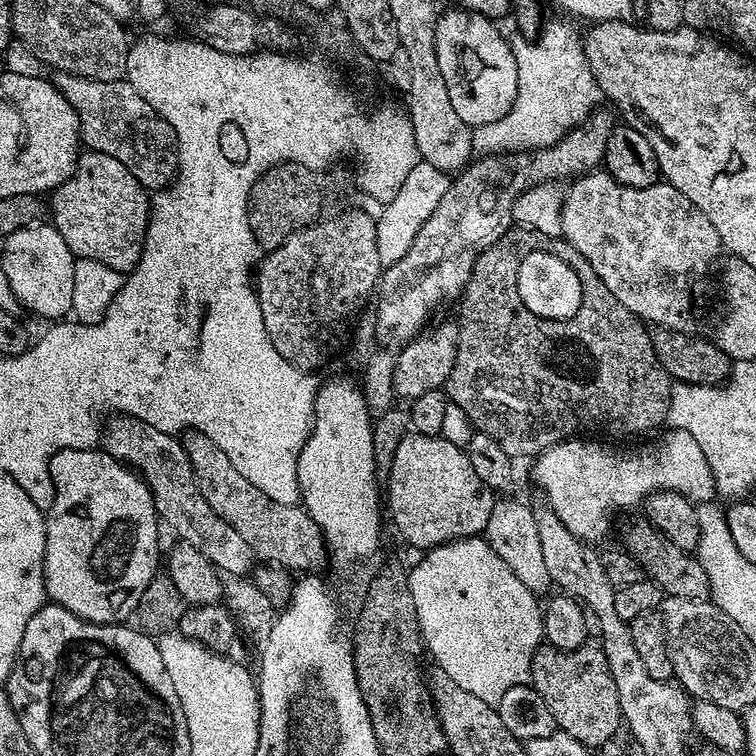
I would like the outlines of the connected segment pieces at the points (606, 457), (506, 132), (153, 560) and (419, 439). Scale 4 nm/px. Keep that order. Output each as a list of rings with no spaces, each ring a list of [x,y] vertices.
[[[672,428],[668,430],[661,440],[656,440],[653,444],[644,444],[641,448],[615,448],[612,444],[603,444],[600,438],[573,438],[571,440],[563,440],[560,444],[555,444],[552,448],[547,448],[545,452],[535,457],[532,468],[532,476],[536,479],[538,487],[544,491],[547,507],[554,510],[554,514],[558,514],[558,518],[562,518],[562,522],[566,526],[566,530],[574,533],[578,539],[589,542],[597,542],[612,528],[612,508],[632,508],[635,504],[643,505],[647,501],[648,496],[652,492],[680,492],[681,495],[688,497],[693,502],[708,502],[717,495],[716,483],[712,477],[710,470],[710,462],[706,458],[706,454],[702,454],[702,446],[698,446],[698,442],[694,442],[694,438],[686,430],[681,428]]]
[[[552,20],[549,24],[547,21],[534,42],[516,38],[511,41],[511,45],[514,58],[518,62],[518,94],[514,98],[514,106],[498,122],[472,128],[473,153],[494,156],[548,148],[551,144],[557,144],[563,136],[567,136],[573,128],[577,128],[581,122],[587,120],[597,107],[596,96],[598,100],[601,91],[596,85],[594,74],[590,74],[581,33],[579,31],[576,33],[566,21]]]
[[[64,448],[61,452],[55,452],[52,455],[52,463],[48,468],[56,487],[56,496],[47,505],[46,519],[44,521],[44,525],[46,526],[44,586],[47,592],[47,599],[53,604],[57,604],[74,614],[78,614],[78,618],[82,618],[91,624],[123,624],[131,621],[134,613],[137,611],[143,591],[146,590],[151,580],[158,575],[158,569],[162,564],[162,548],[160,552],[159,544],[162,521],[156,515],[152,491],[148,489],[148,484],[140,477],[136,469],[128,467],[128,465],[122,463],[118,458],[111,456],[109,452],[97,450],[96,448]]]
[[[409,434],[402,438],[402,442],[398,442],[398,450],[394,454],[394,462],[392,469],[386,481],[388,487],[388,498],[386,494],[386,512],[392,515],[392,524],[400,531],[400,536],[408,544],[413,544],[419,550],[427,550],[437,548],[439,544],[446,544],[454,540],[460,540],[463,536],[480,536],[485,531],[487,519],[490,518],[491,508],[494,503],[494,493],[491,488],[488,488],[482,478],[478,478],[478,473],[474,470],[474,465],[470,463],[467,451],[458,446],[454,446],[450,442],[446,442],[442,437],[438,436],[417,436]]]

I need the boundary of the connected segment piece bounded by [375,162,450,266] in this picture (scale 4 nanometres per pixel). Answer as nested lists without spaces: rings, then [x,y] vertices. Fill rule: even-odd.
[[[421,163],[410,170],[406,183],[383,205],[380,216],[375,217],[376,233],[378,234],[378,256],[381,265],[392,265],[402,258],[414,246],[414,238],[418,238],[418,230],[426,226],[426,218],[434,214],[438,202],[442,202],[442,194],[446,194],[450,183],[449,173],[438,170],[434,166]]]

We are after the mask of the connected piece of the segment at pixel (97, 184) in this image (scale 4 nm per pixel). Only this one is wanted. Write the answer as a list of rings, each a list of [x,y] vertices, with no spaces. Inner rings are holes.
[[[81,151],[76,169],[51,193],[50,220],[58,234],[66,238],[72,255],[81,260],[97,260],[110,270],[127,274],[142,258],[150,196],[146,189],[110,154]]]

